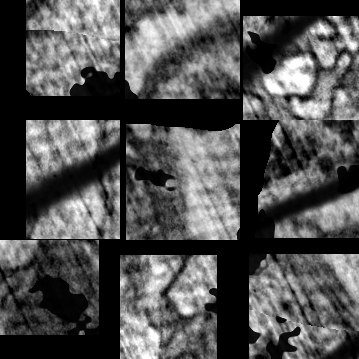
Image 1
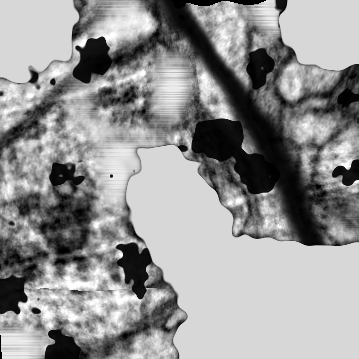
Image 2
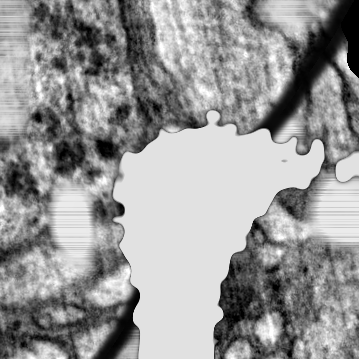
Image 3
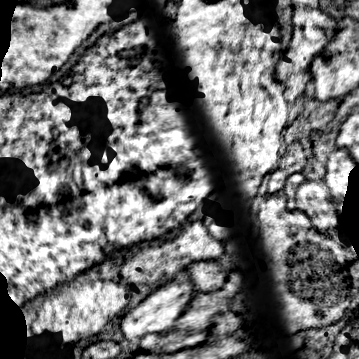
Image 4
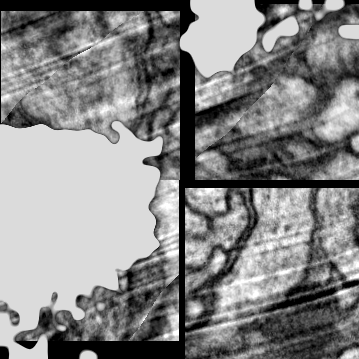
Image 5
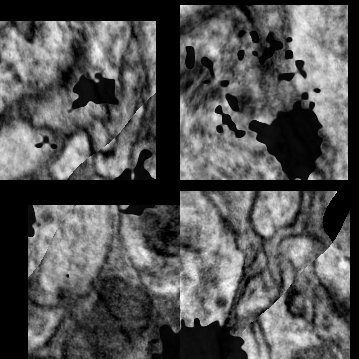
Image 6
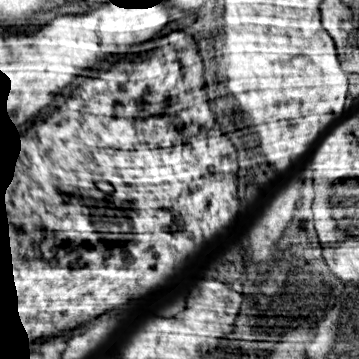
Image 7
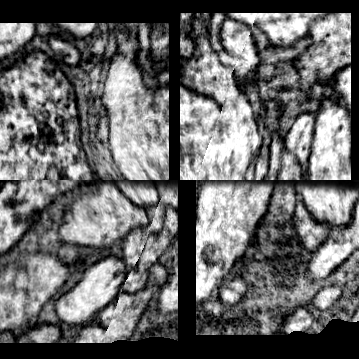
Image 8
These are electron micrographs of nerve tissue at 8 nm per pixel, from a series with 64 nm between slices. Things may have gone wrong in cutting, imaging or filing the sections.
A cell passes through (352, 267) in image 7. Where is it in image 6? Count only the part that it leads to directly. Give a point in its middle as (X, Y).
(168, 288)

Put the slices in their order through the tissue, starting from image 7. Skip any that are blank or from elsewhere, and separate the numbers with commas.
7, 2, 6, 1, 4, 3, 5, 8

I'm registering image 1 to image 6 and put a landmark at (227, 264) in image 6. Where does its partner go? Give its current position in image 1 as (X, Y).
(143, 343)

